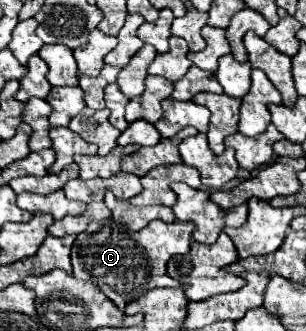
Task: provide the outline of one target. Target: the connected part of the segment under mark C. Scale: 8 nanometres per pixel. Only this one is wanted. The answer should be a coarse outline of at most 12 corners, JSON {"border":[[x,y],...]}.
{"border":[[108,219],[72,245],[76,279],[124,309],[144,291],[180,287],[172,255],[192,223],[140,231]]}

